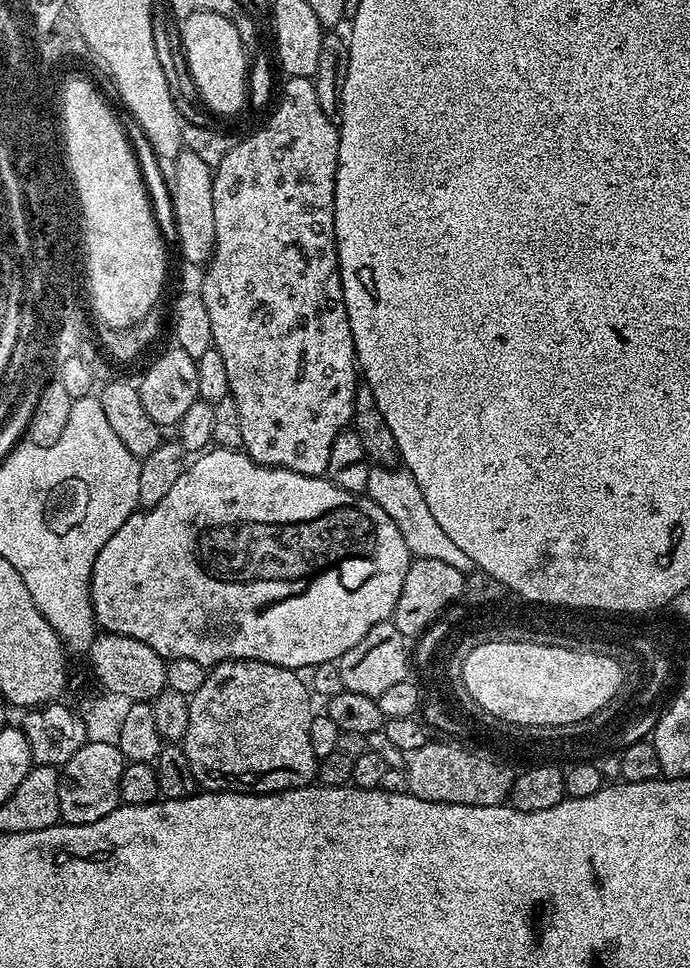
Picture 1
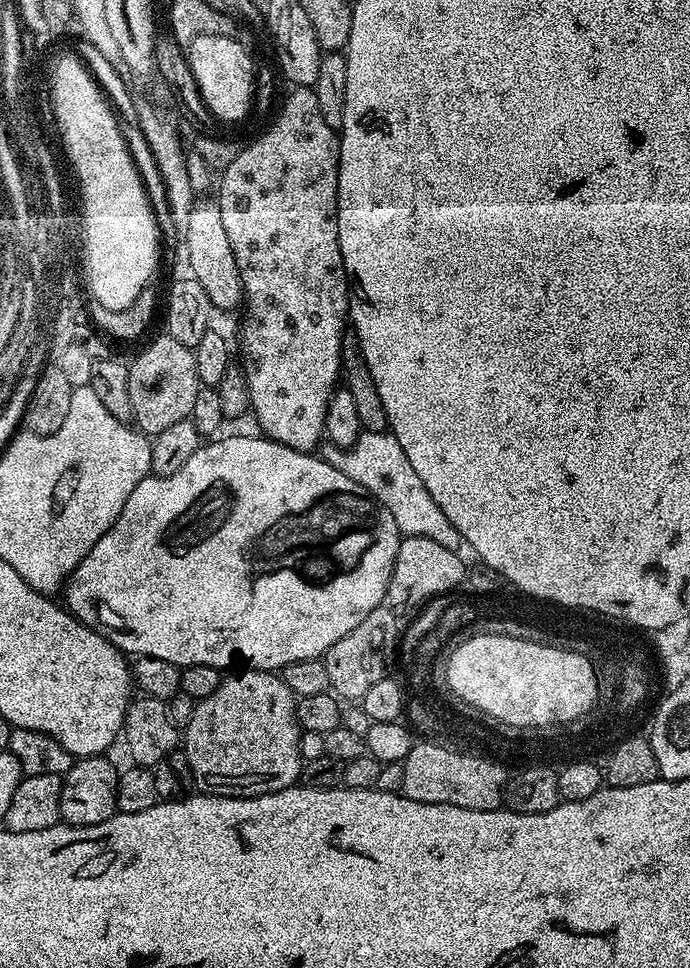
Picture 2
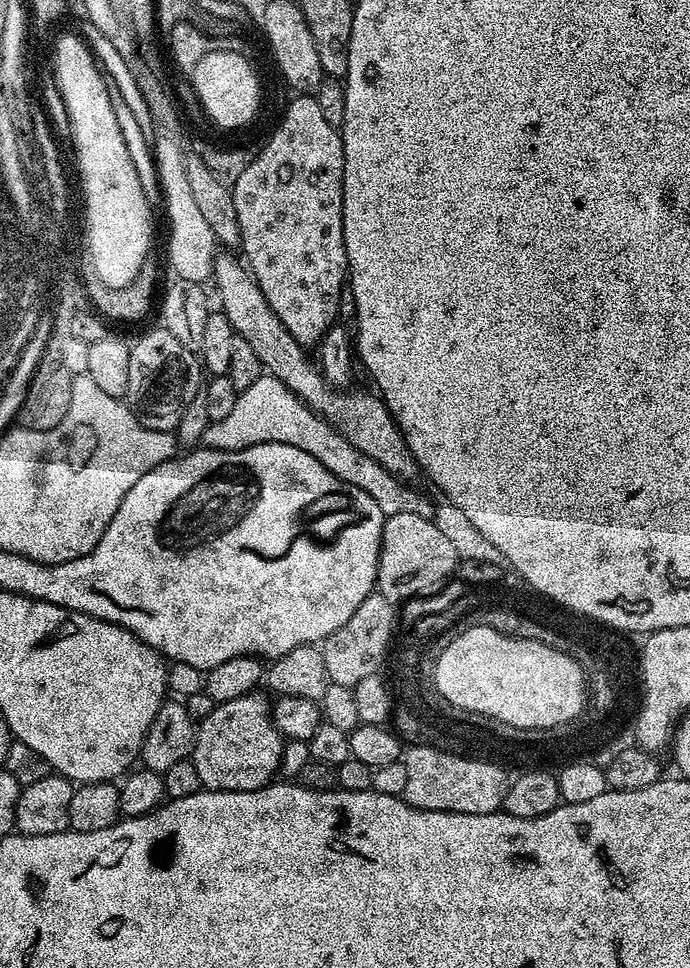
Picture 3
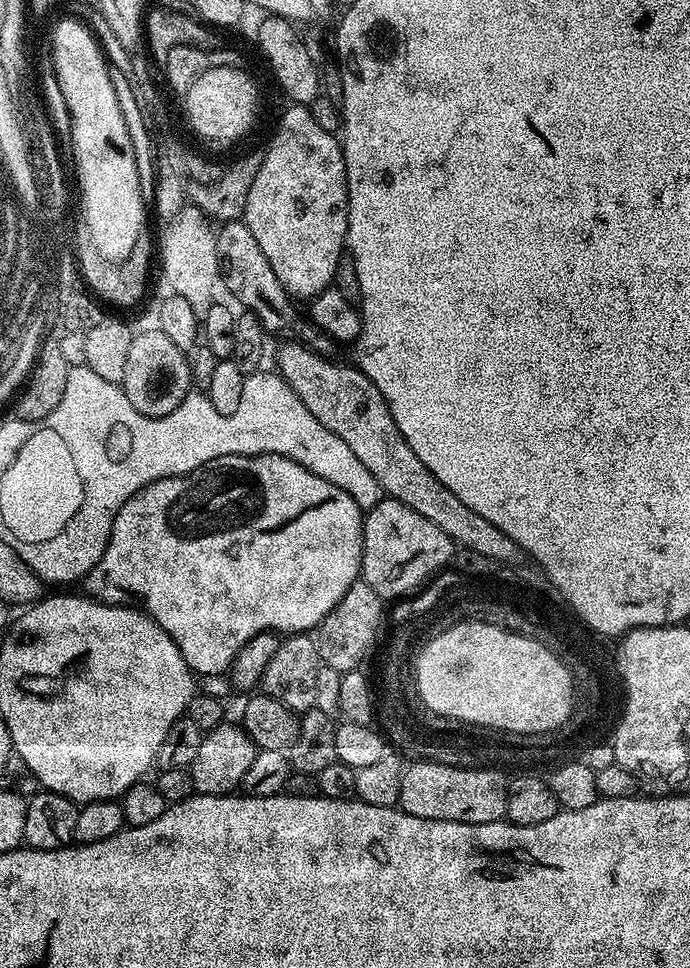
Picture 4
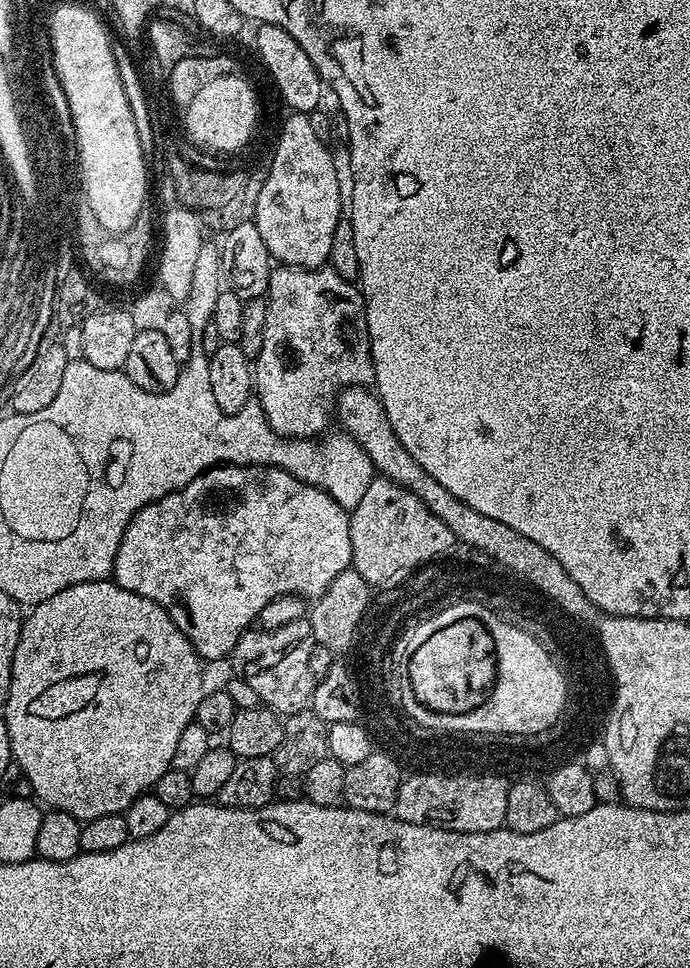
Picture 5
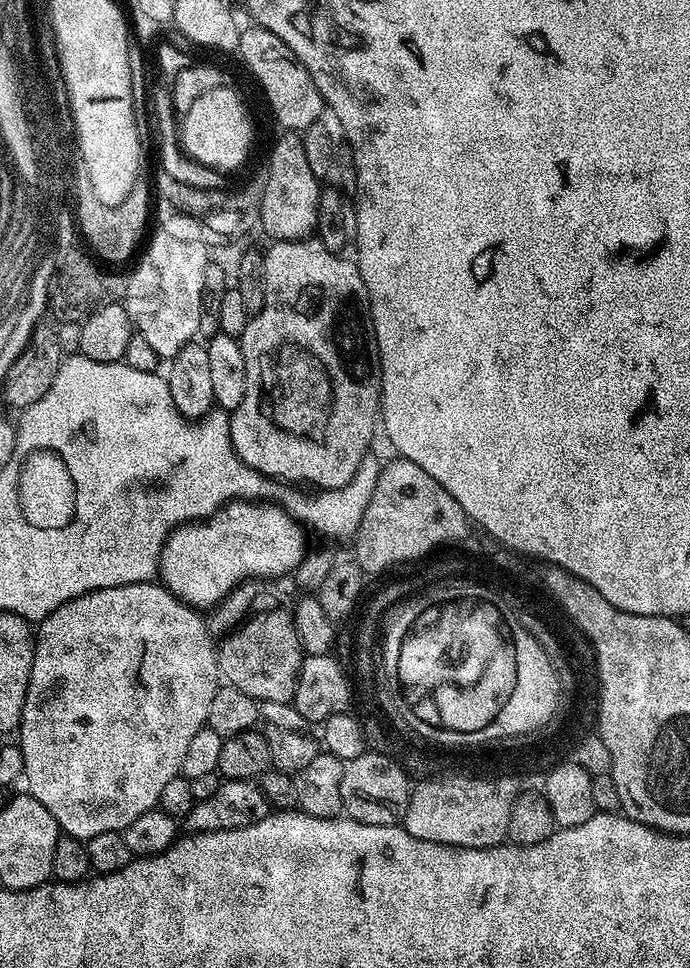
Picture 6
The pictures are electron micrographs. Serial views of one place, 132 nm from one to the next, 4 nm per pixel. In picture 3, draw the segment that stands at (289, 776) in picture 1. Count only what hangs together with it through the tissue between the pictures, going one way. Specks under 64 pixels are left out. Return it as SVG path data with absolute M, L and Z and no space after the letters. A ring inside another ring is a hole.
M259 691L251 692L246 694L242 698L233 698L231 702L222 702L221 704L215 705L213 707L212 713L205 720L199 721L196 725L196 741L192 747L191 761L192 765L198 770L198 778L200 779L201 785L207 791L210 792L253 792L259 788L265 788L267 784L273 783L277 779L280 763L282 762L282 750L286 743L283 736L274 726L272 721L272 705L270 703L269 697L260 696Z

